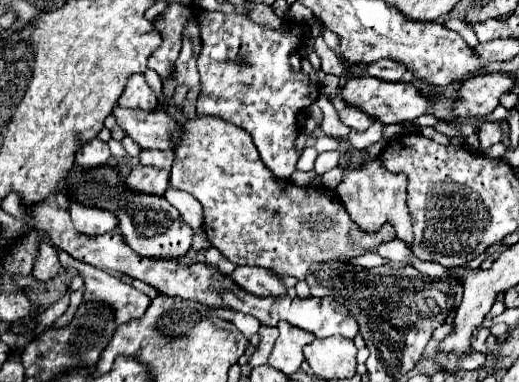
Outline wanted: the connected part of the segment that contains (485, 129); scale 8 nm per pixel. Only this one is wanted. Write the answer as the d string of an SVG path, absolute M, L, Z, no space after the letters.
M498 121L484 123L478 129L478 137L480 137L480 149L482 151L486 151L492 143L500 143L502 141L502 123L498 123Z

